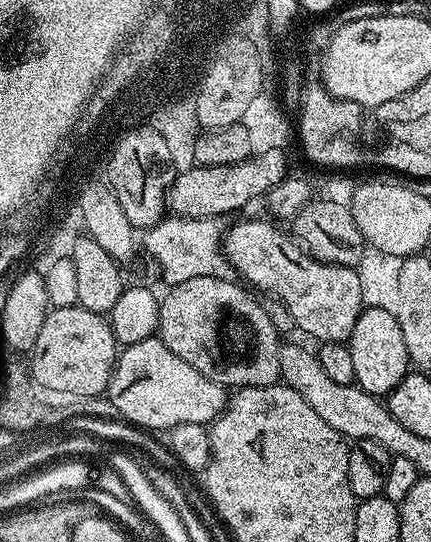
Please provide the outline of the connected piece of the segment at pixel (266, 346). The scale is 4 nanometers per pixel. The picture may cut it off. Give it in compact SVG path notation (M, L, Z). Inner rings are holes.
M196 276L169 287L165 292L167 294L161 295L158 304L160 324L157 337L168 348L172 348L172 352L176 352L180 360L192 364L196 372L204 372L208 380L216 380L216 384L227 388L272 386L281 379L280 335L272 324L265 305L261 301L258 303L253 298L255 295L245 285L228 278Z

